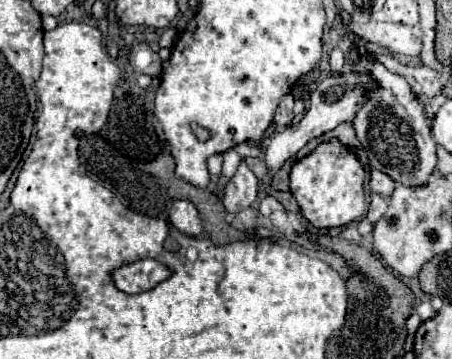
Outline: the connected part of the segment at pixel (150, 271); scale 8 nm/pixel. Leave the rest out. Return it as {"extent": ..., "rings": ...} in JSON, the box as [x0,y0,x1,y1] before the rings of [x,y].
{"extent":[112,258,172,294],"rings":[[[142,258],[132,264],[124,264],[112,272],[114,286],[126,294],[142,294],[150,288],[164,282],[168,276],[172,276],[172,270],[154,260],[154,258]]]}

